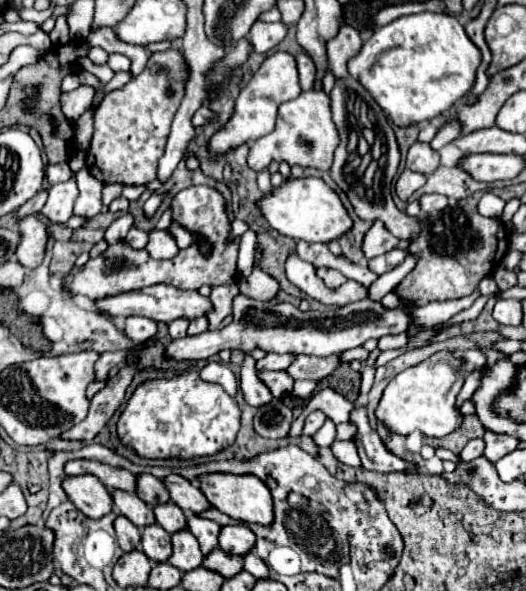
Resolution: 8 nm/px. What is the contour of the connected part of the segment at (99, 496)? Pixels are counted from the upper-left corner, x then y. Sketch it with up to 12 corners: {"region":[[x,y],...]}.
{"region":[[95,475],[65,477],[73,505],[97,519],[111,511],[111,493]]}

